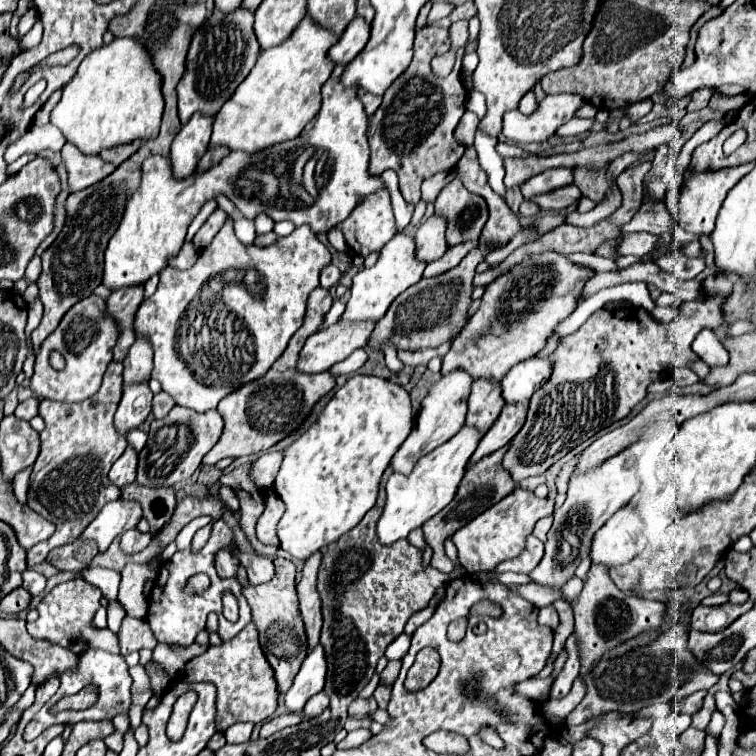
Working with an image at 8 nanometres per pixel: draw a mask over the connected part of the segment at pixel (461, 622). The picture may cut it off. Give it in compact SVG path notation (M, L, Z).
M459 618L459 620L453 620L449 624L447 636L449 636L449 640L457 642L457 640L461 640L465 636L465 630L467 630L467 618Z

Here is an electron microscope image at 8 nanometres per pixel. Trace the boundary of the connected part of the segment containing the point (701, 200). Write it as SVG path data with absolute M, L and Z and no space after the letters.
M741 164L735 168L723 168L717 172L701 172L693 178L689 178L685 182L685 186L681 188L681 198L679 198L679 226L685 232L703 236L703 234L711 234L713 226L715 226L715 218L719 214L719 208L727 196L727 192L745 176L749 174L749 170L753 168L753 164Z

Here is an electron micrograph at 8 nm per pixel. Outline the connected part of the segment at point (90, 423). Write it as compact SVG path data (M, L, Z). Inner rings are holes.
M111 362L103 384L97 394L83 402L57 402L41 400L39 414L45 418L45 430L41 432L41 452L33 464L29 482L29 506L47 520L61 519L56 531L45 542L27 550L27 566L45 561L53 548L65 546L81 534L81 530L99 514L99 510L119 498L119 490L109 488L109 468L127 448L127 440L119 438L113 430L113 414L121 400L121 374L123 364ZM61 488L61 490L59 490Z

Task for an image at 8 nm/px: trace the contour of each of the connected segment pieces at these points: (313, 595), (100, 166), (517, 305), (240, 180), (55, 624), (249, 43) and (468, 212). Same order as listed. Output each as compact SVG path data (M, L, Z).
M321 552L307 558L303 566L301 582L297 584L297 596L299 596L299 612L305 622L305 634L309 638L309 650L319 644L319 632L321 632L321 600L315 588L317 582L317 568L321 564Z
M66 143L61 150L61 156L67 168L71 192L89 188L115 170L113 164L103 162L99 156L83 156L77 148L73 148L73 144Z
M545 252L515 266L487 286L481 308L469 318L445 354L441 374L465 370L473 380L501 382L515 364L533 358L545 346L555 324L575 310L579 292L591 276L557 252Z
M335 80L325 82L321 92L323 106L313 130L301 132L293 140L255 154L231 152L211 170L193 174L185 180L173 180L169 158L147 158L143 162L141 186L129 198L123 220L105 250L101 284L109 290L141 286L151 276L165 270L169 260L179 254L189 222L193 222L197 210L221 192L231 198L231 202L249 220L253 220L259 212L265 212L275 222L291 220L295 226L309 224L313 232L319 234L343 222L369 194L385 188L385 182L379 176L369 174L369 116L365 114L357 92L345 90Z
M83 578L63 582L63 584L55 586L37 604L39 618L33 624L27 624L27 632L37 640L47 640L47 642L53 642L57 646L71 648L75 654L81 654L83 650L91 650L91 648L105 648L105 650L107 648L119 648L117 634L113 634L107 628L97 630L93 626L95 612L101 606L101 596L103 596L101 590L95 588L93 584L85 582Z
M243 8L233 14L221 14L219 10L213 10L205 24L193 34L187 52L185 74L177 84L181 124L187 124L195 112L215 116L219 108L233 96L237 86L247 78L249 70L257 62L257 56L259 44L253 34L253 14Z
M455 178L437 196L435 214L447 222L447 246L455 246L479 238L487 222L487 204Z

